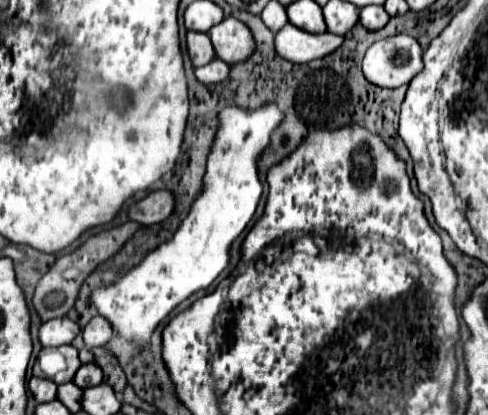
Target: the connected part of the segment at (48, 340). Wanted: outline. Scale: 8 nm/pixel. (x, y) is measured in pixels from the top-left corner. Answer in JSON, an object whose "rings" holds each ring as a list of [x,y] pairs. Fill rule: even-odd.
{"rings":[[[59,317],[53,321],[45,321],[39,329],[39,339],[43,347],[61,347],[69,345],[79,333],[79,325],[69,317]]]}

